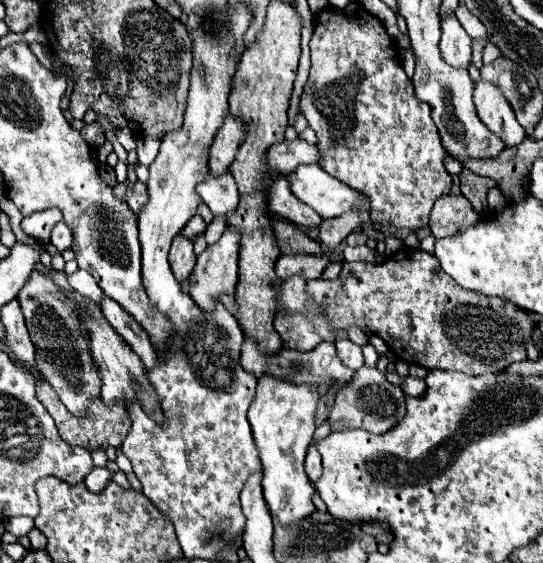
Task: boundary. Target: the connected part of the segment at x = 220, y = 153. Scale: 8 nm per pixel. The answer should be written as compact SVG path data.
M229 114L209 150L209 170L213 176L221 176L227 172L229 164L235 160L241 138L243 138L243 126L235 116Z

